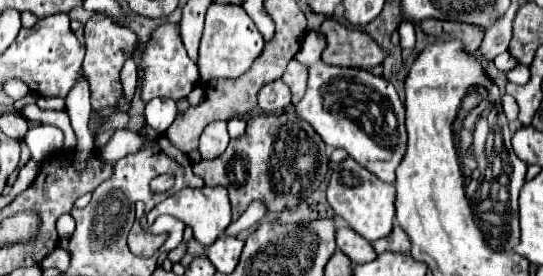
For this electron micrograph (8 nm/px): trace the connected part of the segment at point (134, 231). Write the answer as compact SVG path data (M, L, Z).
M138 201L135 204L135 222L131 227L131 233L128 234L127 243L129 249L139 255L139 257L151 257L153 253L159 251L159 245L165 243L167 235L151 235L147 233L140 224L140 218L144 215L145 205Z

